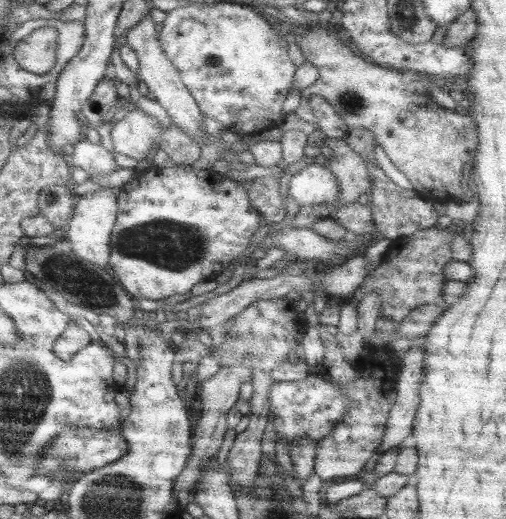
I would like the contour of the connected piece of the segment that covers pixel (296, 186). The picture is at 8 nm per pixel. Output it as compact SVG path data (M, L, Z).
M307 165L288 181L288 194L300 206L338 202L338 183L329 167Z

